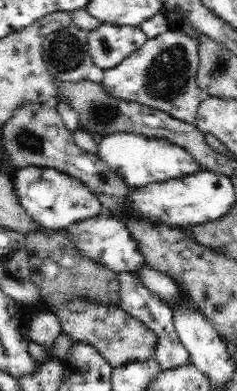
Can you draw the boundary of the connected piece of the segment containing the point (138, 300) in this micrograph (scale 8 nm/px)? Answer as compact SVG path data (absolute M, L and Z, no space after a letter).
M126 272L118 274L120 284L120 306L128 314L136 317L140 322L145 323L147 328L157 333L158 340L156 352L153 358L161 366L162 369L176 369L178 367L188 365L190 363L189 351L181 342L177 329L174 325L174 310L171 309L164 301L159 300L158 296L150 292L142 285L136 272Z

